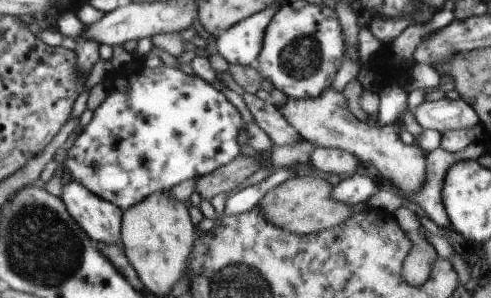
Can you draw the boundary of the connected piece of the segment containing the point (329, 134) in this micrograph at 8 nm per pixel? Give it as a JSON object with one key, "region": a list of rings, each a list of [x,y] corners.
{"region":[[[328,89],[316,99],[300,101],[286,98],[284,105],[277,109],[301,139],[310,141],[315,147],[336,148],[354,155],[362,165],[372,165],[380,173],[383,184],[398,189],[402,195],[418,193],[424,185],[424,152],[414,143],[402,143],[397,135],[398,128],[394,125],[375,127],[356,119],[346,108],[341,93]]]}

